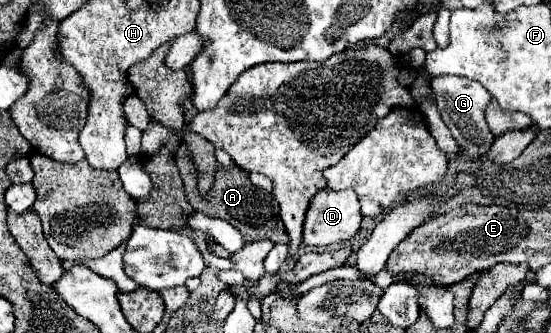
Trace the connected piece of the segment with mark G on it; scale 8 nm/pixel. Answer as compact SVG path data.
M442 75L432 81L432 89L436 95L436 105L442 113L442 119L446 127L450 129L452 137L456 143L466 151L470 159L480 159L492 145L494 135L490 133L486 121L484 121L484 109L490 105L490 93L472 79L466 77L452 77L452 75Z

